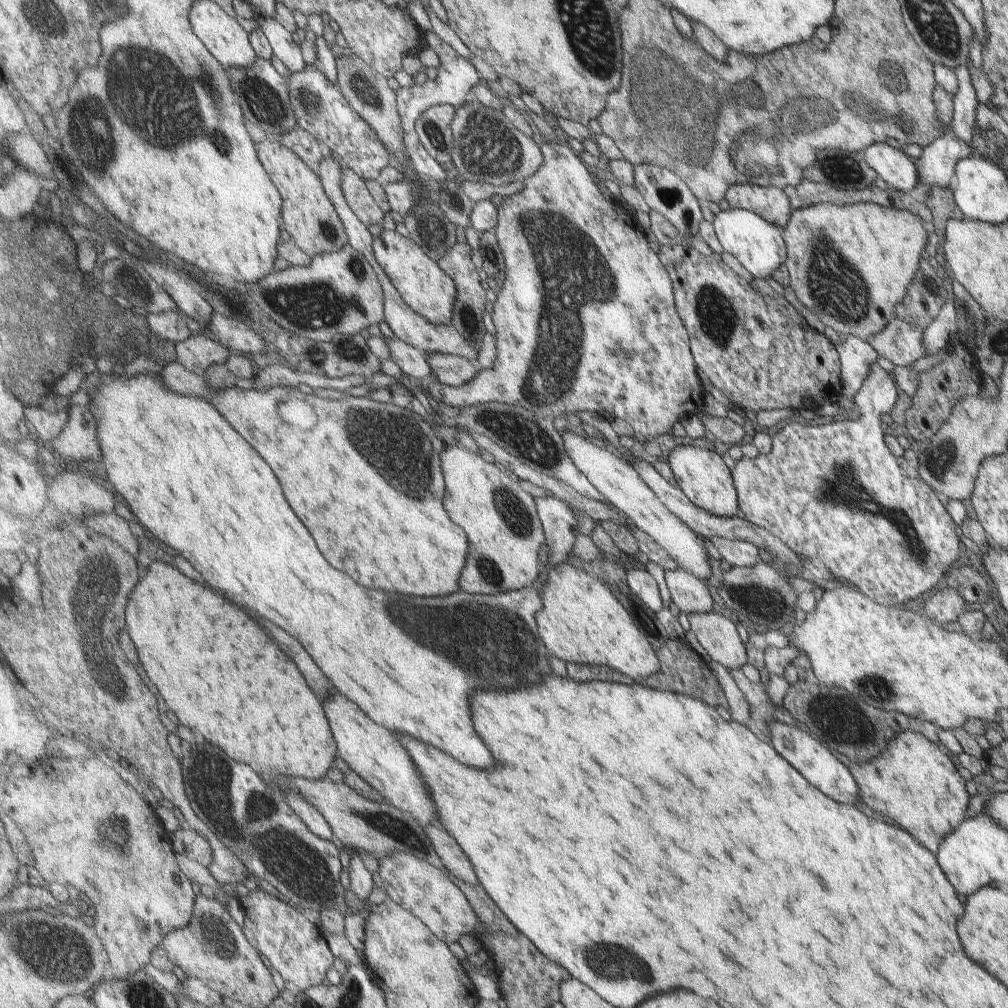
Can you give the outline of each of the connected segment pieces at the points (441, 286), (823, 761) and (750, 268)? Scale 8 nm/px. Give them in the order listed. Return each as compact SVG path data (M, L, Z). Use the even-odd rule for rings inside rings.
M384 230L373 238L373 250L377 262L393 282L393 286L401 292L405 302L421 316L425 316L433 324L452 325L455 316L455 304L458 296L457 284L439 263L432 260L419 244L411 237L403 236L395 230Z
M773 721L767 724L767 728L769 728L769 742L773 742L773 750L777 750L781 758L789 758L789 762L793 762L793 766L797 766L797 770L801 770L801 774L805 774L805 778L809 778L809 782L817 786L817 790L825 790L825 794L829 794L829 798L837 798L837 802L845 802L845 804L855 802L856 780L849 776L847 768L837 758L833 758L829 750L825 750L817 740L813 740L809 734L805 734L795 725L787 726Z
M729 208L713 214L713 231L723 251L732 255L751 277L764 279L787 257L787 247L781 236L782 230L775 224L765 222L752 211Z

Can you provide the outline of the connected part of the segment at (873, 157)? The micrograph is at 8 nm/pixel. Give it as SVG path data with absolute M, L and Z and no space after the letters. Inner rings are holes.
M875 142L863 148L860 153L865 163L888 187L899 190L901 194L917 188L919 182L917 182L916 166L901 149L895 150L887 144Z

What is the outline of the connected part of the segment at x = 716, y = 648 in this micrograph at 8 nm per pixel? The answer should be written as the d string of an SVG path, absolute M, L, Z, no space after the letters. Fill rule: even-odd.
M710 612L687 613L689 632L707 652L710 661L725 669L739 669L747 663L743 642L726 616Z

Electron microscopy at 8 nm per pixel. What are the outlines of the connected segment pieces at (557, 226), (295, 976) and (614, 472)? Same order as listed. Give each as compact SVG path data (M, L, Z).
M547 142L541 144L539 148L543 152L543 166L533 176L523 180L521 192L504 198L497 204L498 223L493 230L506 263L506 277L504 285L498 291L498 300L490 314L496 339L493 366L490 369L479 368L477 376L463 386L447 386L447 384L441 384L437 379L434 384L431 384L431 386L437 386L433 392L435 392L437 400L443 400L447 404L453 404L453 406L460 408L499 402L523 406L531 412L545 414L547 418L551 419L565 416L565 414L575 415L591 411L606 420L610 417L623 419L636 430L638 437L653 439L653 436L665 435L665 432L683 414L693 414L703 406L701 386L699 386L699 378L695 374L692 354L689 354L687 334L685 334L685 328L682 326L675 308L673 308L675 293L671 288L671 282L669 282L671 276L667 276L666 268L663 268L662 262L657 260L655 252L649 248L649 240L647 240L643 228L637 224L635 216L621 205L619 200L605 198L605 194L599 190L597 182L593 180L593 176L587 170L586 164L569 145Z
M251 891L246 897L239 899L244 912L244 934L252 946L261 952L265 962L281 975L285 987L295 996L309 990L311 986L319 986L328 981L327 972L335 964L336 956L333 955L323 933L321 926L313 924L313 918L305 918L299 910L289 906L289 901L284 902L275 897L270 897L263 891Z
M565 431L563 433L563 439L565 440L565 448L567 448L571 460L577 464L577 468L589 478L589 481L593 486L595 486L595 488L597 488L609 502L613 502L613 505L619 511L623 512L640 530L649 534L649 538L669 554L669 558L677 564L677 569L689 573L700 581L707 581L707 578L711 575L711 570L709 570L709 564L707 564L707 558L705 558L707 550L706 548L703 548L701 538L697 536L695 530L691 530L689 526L683 524L675 514L672 514L659 502L657 496L649 490L647 482L637 474L637 470L635 470L627 460L622 458L622 456L612 447L607 446L606 448L601 448L601 446L597 446L589 436L577 434L577 432Z

